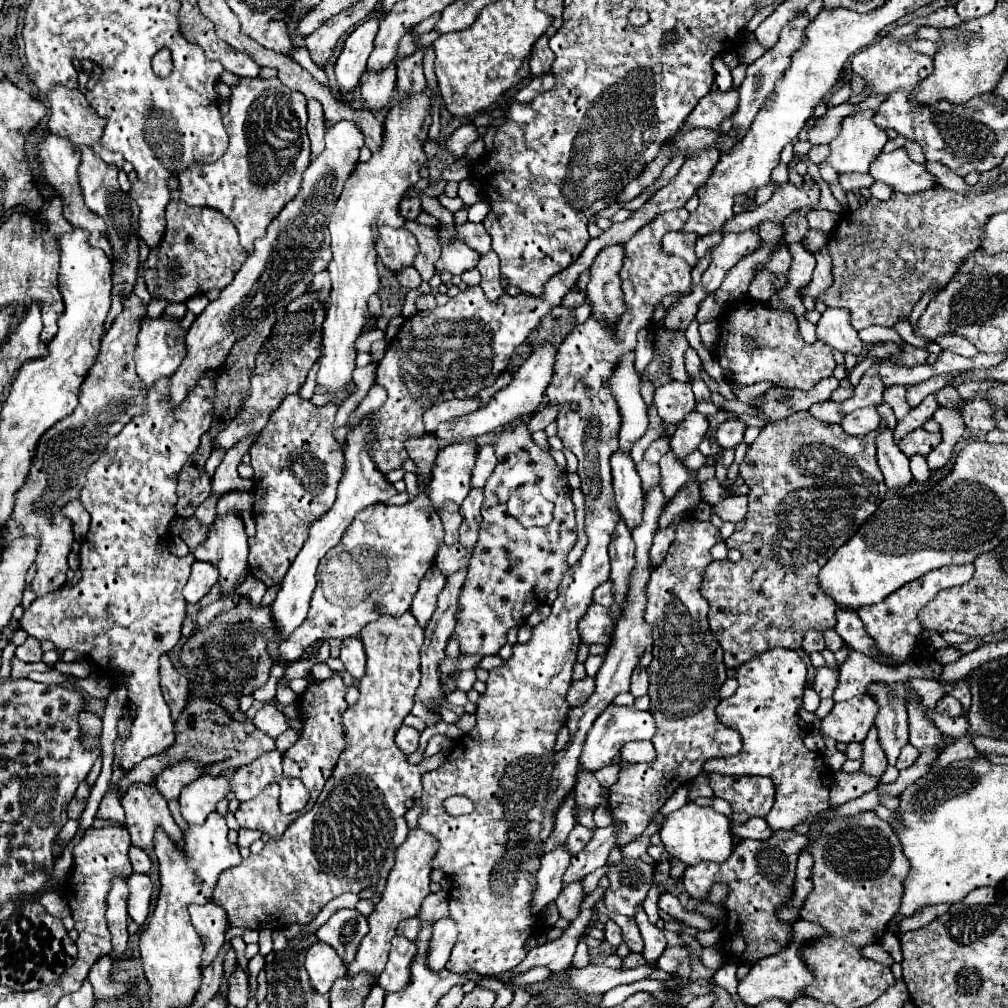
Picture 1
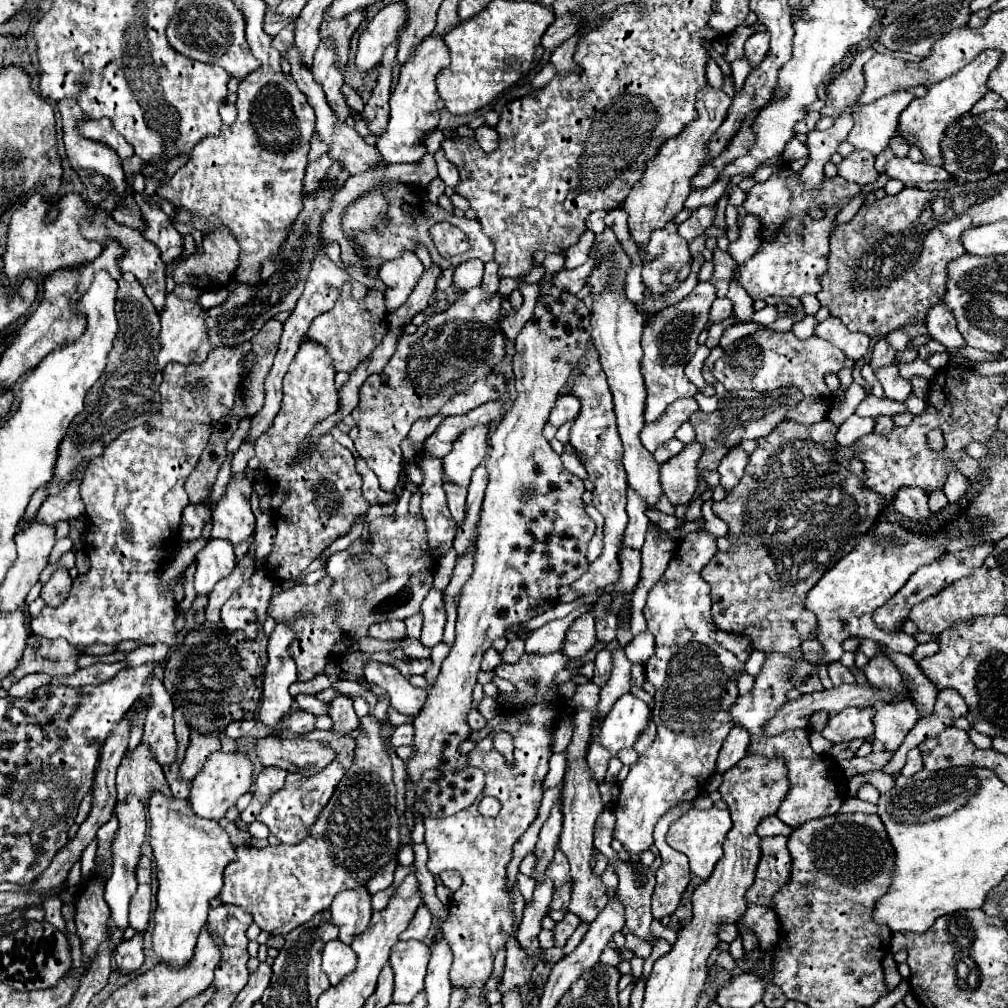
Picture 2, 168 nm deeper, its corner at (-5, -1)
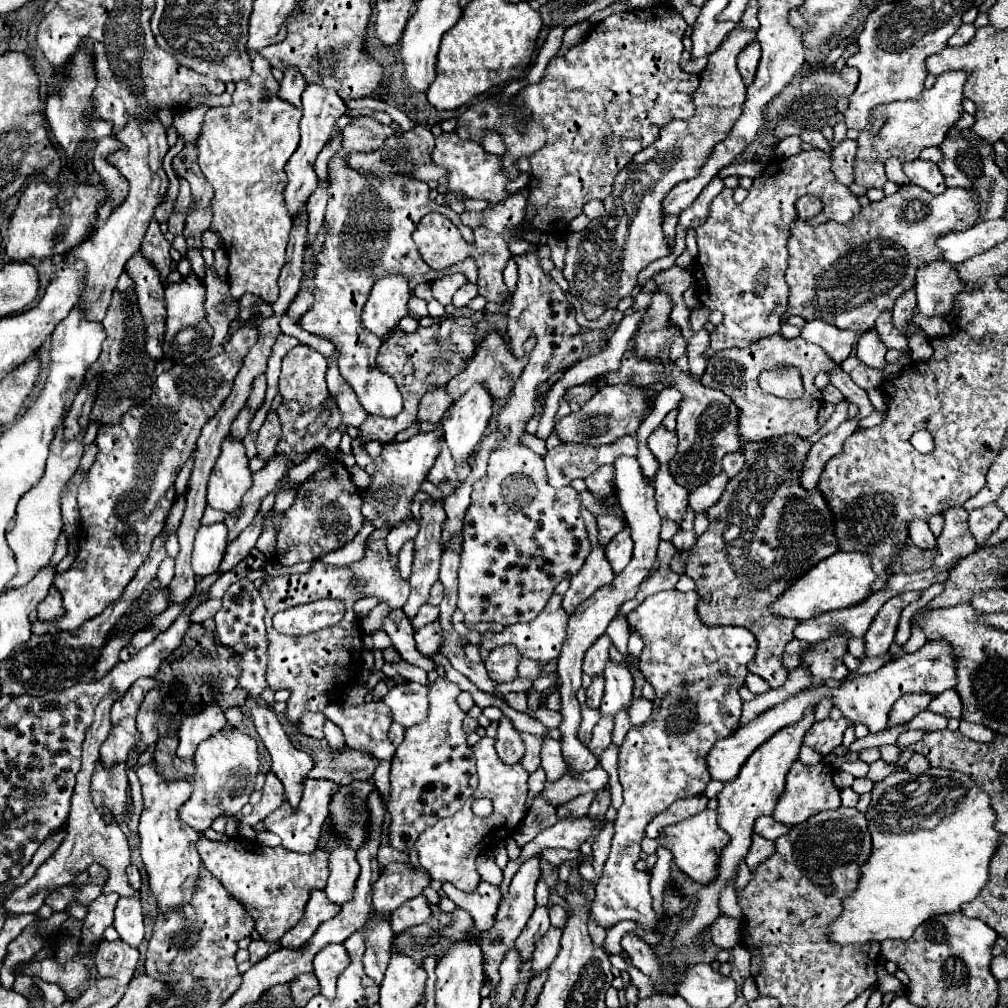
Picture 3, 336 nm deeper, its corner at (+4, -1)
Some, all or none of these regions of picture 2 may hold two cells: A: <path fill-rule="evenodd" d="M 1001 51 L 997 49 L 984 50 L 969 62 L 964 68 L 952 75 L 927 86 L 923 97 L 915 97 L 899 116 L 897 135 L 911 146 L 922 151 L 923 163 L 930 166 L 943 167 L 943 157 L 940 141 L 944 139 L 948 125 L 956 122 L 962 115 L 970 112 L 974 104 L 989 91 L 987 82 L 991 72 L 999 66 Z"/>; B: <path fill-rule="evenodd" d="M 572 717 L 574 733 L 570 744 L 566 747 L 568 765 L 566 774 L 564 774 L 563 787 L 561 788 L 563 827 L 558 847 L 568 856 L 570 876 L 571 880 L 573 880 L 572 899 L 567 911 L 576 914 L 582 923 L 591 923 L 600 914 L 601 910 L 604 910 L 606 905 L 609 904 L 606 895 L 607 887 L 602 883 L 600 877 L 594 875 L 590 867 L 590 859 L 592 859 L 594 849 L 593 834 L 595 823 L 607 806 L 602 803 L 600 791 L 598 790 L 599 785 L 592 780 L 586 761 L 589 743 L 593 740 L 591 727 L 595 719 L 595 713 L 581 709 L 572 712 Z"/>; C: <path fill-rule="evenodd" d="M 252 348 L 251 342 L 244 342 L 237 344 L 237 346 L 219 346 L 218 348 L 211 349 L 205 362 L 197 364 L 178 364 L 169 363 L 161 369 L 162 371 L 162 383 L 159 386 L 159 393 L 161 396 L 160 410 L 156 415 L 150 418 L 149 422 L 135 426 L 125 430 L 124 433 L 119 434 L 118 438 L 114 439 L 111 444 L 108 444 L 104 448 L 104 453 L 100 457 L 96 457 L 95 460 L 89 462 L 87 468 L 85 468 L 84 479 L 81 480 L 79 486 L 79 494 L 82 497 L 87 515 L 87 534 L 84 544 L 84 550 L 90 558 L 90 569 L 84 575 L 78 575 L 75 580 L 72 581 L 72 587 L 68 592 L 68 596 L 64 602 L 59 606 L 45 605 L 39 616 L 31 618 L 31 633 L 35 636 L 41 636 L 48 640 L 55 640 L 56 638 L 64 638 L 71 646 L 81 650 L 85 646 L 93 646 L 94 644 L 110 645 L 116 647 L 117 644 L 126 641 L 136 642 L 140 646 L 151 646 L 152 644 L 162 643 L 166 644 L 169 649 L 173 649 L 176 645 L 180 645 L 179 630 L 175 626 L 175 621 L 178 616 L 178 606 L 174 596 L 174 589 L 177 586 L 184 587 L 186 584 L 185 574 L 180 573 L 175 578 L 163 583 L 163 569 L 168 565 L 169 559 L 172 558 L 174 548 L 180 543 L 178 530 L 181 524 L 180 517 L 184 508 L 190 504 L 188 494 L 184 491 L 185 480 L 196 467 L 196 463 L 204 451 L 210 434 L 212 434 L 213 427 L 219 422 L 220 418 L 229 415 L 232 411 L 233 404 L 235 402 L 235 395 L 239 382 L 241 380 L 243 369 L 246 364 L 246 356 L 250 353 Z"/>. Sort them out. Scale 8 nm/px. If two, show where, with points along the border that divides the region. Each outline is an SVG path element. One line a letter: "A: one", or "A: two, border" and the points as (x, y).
A: one
B: one
C: one

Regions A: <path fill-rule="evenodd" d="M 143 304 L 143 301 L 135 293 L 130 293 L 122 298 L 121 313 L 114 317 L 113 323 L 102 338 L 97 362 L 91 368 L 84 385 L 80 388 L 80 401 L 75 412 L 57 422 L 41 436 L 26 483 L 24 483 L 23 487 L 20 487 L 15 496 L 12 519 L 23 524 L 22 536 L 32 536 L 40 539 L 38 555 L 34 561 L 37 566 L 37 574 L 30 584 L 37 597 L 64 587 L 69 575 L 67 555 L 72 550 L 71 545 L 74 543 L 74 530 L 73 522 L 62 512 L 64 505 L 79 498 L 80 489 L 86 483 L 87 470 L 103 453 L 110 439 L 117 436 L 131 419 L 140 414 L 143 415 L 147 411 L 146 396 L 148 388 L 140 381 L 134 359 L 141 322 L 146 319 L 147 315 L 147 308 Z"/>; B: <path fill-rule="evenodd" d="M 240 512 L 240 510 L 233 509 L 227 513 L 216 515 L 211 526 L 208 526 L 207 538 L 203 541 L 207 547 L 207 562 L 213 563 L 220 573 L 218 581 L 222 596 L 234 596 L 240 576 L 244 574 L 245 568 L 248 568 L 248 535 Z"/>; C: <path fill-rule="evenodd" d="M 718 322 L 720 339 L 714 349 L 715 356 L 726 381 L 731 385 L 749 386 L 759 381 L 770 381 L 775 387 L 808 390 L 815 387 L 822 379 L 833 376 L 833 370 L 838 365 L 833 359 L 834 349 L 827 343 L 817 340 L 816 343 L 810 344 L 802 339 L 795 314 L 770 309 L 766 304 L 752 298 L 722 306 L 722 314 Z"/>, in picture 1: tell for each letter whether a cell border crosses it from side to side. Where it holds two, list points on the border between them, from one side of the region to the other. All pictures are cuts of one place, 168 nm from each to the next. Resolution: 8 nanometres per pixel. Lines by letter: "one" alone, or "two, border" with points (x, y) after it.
A: one
B: one
C: one

